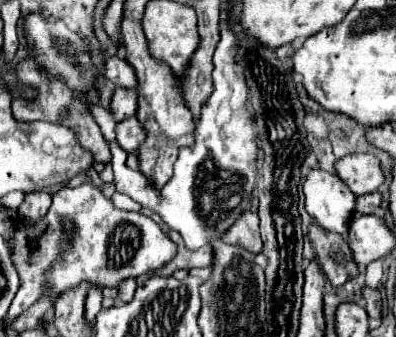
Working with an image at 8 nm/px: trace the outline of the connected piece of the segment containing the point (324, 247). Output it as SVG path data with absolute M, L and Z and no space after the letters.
M312 224L310 240L314 244L318 262L334 288L344 286L348 280L352 280L360 274L358 266L352 258L352 250L348 248L348 242L342 236L328 232L328 230L320 228L318 224Z

